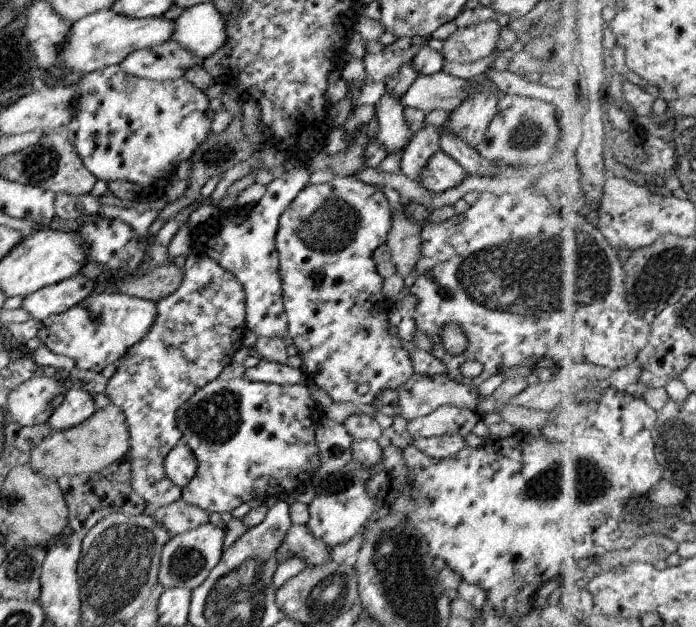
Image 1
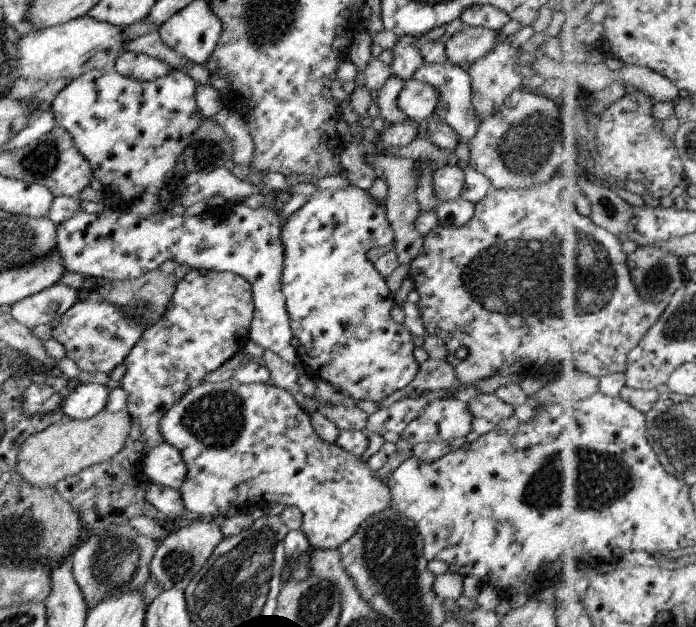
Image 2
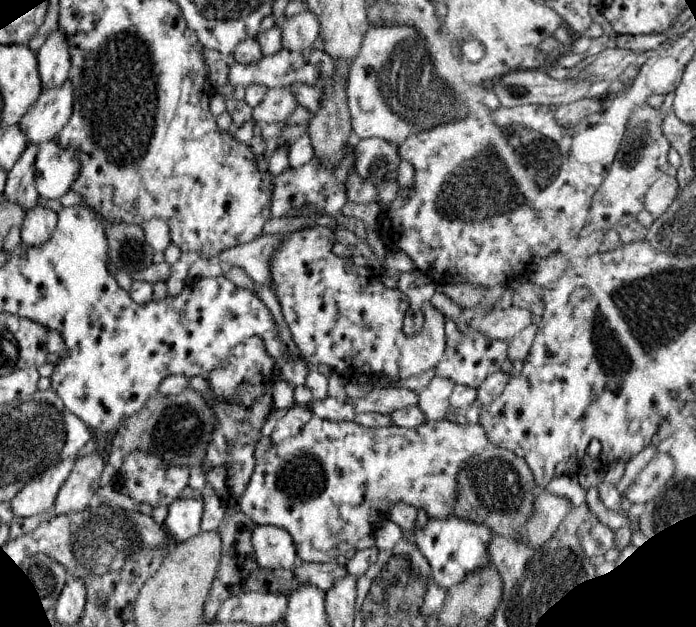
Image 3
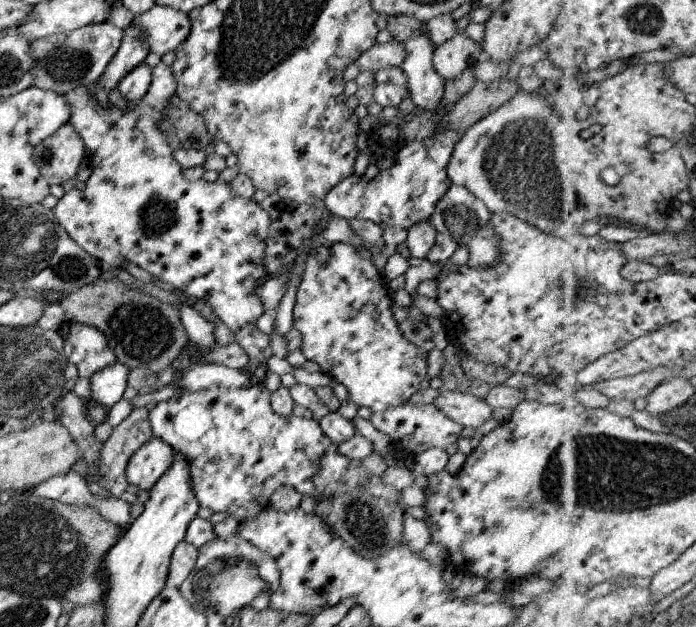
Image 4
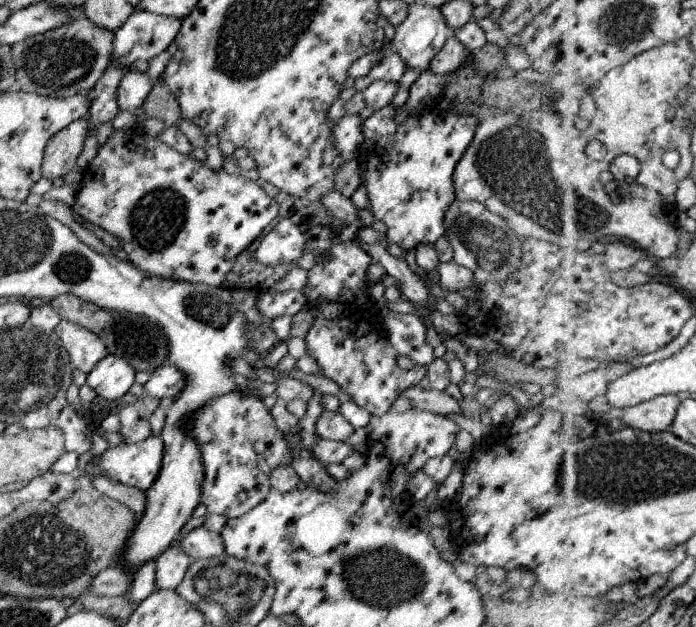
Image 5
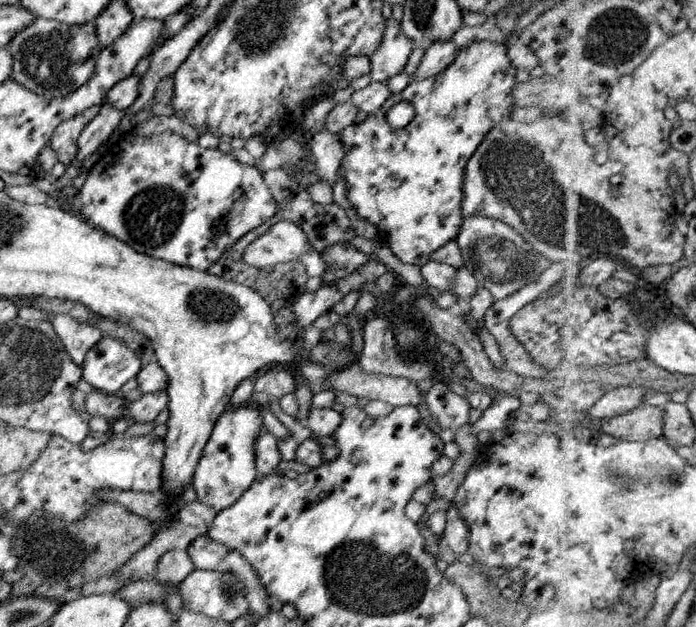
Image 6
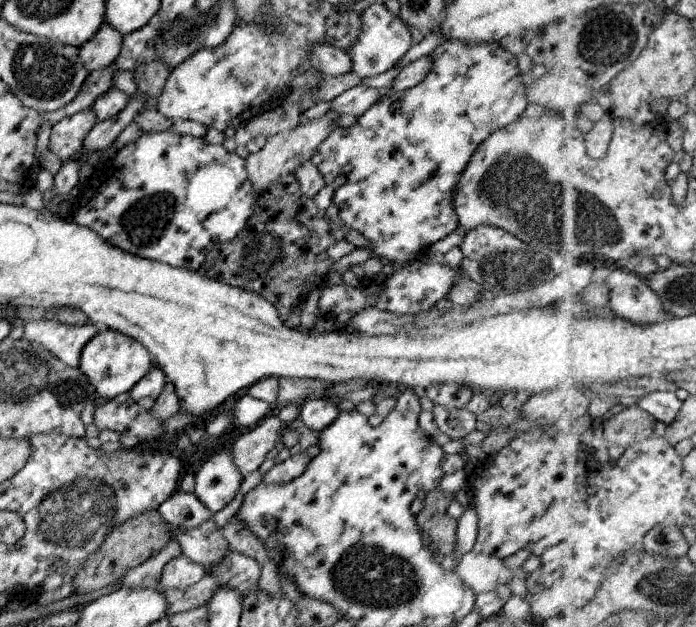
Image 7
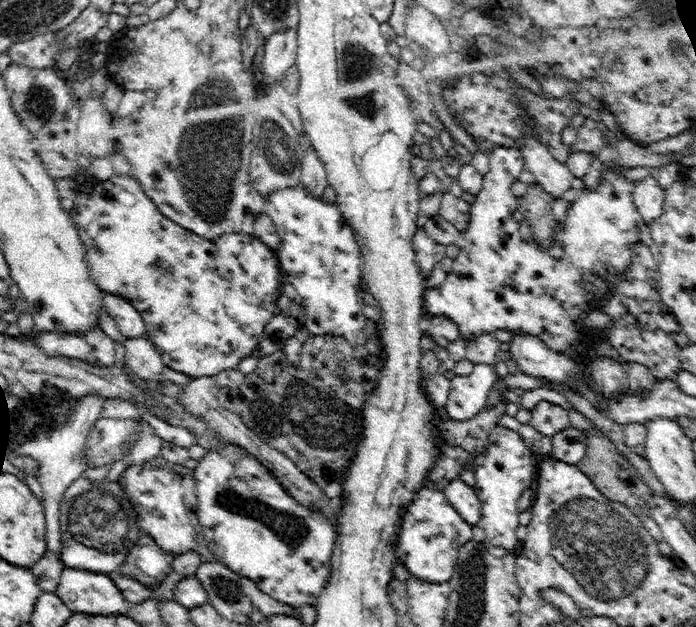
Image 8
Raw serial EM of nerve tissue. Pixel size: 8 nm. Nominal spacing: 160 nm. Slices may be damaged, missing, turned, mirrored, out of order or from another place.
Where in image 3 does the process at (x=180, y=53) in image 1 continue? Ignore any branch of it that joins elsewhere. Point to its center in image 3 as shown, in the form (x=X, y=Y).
(x=38, y=225)

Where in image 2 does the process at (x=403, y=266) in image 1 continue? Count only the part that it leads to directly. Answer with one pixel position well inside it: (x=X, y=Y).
(x=401, y=209)

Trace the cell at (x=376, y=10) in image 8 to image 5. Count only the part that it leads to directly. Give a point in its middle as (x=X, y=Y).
(x=694, y=425)

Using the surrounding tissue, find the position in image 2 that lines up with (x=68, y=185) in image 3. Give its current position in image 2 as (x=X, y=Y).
(x=183, y=53)

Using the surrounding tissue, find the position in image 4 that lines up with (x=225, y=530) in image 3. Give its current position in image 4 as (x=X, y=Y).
(x=127, y=428)

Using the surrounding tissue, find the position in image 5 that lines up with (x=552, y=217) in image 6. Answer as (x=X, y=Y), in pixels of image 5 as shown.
(x=550, y=213)

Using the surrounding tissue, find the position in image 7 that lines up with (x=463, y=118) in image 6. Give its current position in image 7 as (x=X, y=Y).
(x=459, y=116)

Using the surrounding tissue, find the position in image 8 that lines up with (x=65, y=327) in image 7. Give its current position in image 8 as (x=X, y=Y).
(x=411, y=590)

